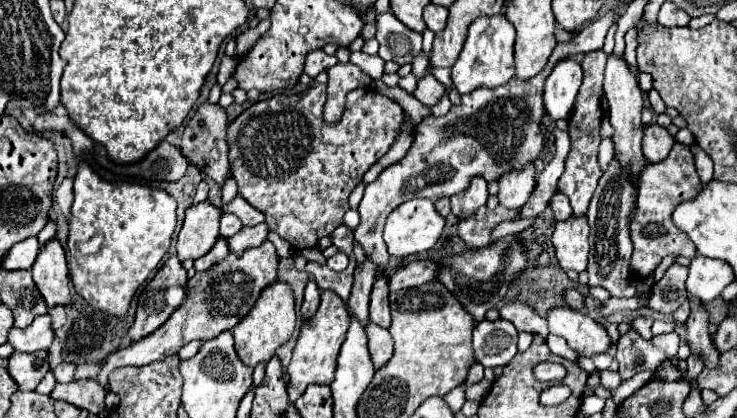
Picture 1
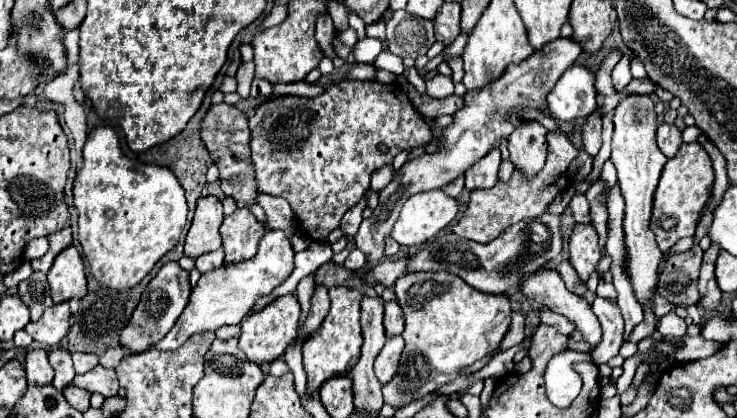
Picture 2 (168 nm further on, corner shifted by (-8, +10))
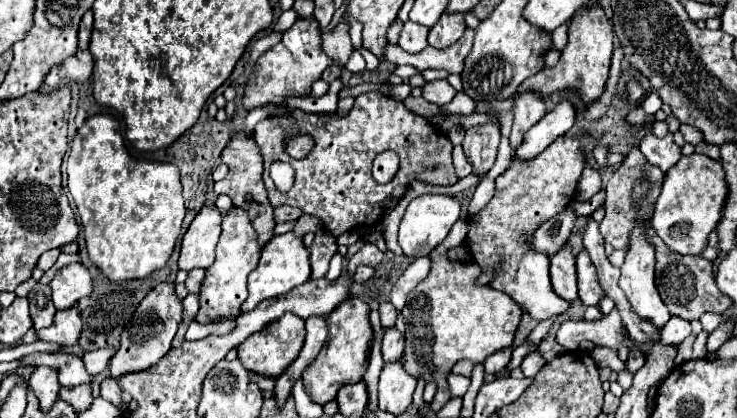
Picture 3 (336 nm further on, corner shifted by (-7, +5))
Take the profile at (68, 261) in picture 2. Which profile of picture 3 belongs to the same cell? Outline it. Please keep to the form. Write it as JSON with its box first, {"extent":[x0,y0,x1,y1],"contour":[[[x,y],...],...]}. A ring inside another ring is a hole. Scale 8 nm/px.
{"extent":[51,264,91,310],"contour":[[[69,264],[61,268],[51,280],[53,304],[57,310],[67,310],[79,298],[91,294],[91,274],[83,264]]]}

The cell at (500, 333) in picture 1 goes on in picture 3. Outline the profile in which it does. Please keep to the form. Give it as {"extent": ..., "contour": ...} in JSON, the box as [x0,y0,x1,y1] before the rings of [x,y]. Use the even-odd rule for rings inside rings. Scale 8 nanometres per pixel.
{"extent":[447,373,470,397],"contour":[[[451,373],[447,377],[447,382],[452,397],[458,397],[458,396],[462,397],[466,393],[470,385],[470,380],[468,378],[453,373]]]}

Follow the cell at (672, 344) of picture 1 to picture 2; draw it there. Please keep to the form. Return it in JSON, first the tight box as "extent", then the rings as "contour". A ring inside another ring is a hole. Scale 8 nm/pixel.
{"extent":[658,313,686,337],"contour":[[[668,313],[662,317],[658,331],[662,335],[668,335],[668,337],[684,337],[686,335],[686,323],[684,323],[684,319],[676,317],[674,313]]]}

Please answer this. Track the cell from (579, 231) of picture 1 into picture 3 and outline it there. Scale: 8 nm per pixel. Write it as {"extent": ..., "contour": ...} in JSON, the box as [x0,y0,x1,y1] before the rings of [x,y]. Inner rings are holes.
{"extent":[577,250,605,306],"contour":[[[583,250],[577,256],[577,280],[579,280],[579,298],[585,306],[597,306],[599,300],[605,296],[605,290],[599,284],[599,276],[597,270],[587,254],[587,250]]]}

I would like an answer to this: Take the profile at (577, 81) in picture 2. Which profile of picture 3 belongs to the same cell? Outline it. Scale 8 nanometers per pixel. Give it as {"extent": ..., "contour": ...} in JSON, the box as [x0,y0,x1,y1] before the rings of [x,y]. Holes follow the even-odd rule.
{"extent":[515,100,575,162],"contour":[[[563,100],[553,112],[549,112],[541,122],[537,122],[535,128],[531,128],[523,144],[515,150],[515,158],[521,162],[529,162],[535,156],[539,156],[551,142],[555,142],[559,136],[567,134],[569,128],[575,122],[575,108]]]}

